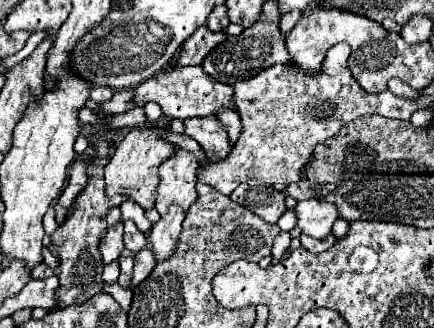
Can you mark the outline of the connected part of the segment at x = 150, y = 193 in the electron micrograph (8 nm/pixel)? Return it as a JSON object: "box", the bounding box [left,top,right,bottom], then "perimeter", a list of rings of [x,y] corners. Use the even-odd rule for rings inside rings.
{"box":[105,125,177,209],"perimeter":[[[157,125],[149,127],[135,127],[131,129],[123,141],[117,145],[111,161],[105,165],[105,183],[107,183],[107,197],[111,195],[127,195],[129,199],[137,201],[143,209],[153,207],[155,203],[155,189],[157,189],[157,167],[161,161],[169,159],[177,147],[165,139],[165,129]]]}

